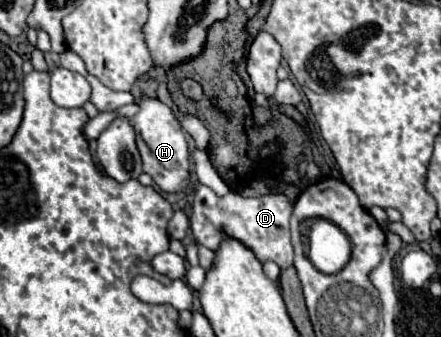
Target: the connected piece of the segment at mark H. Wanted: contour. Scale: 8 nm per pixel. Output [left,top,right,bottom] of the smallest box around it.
[130,97,190,193]

